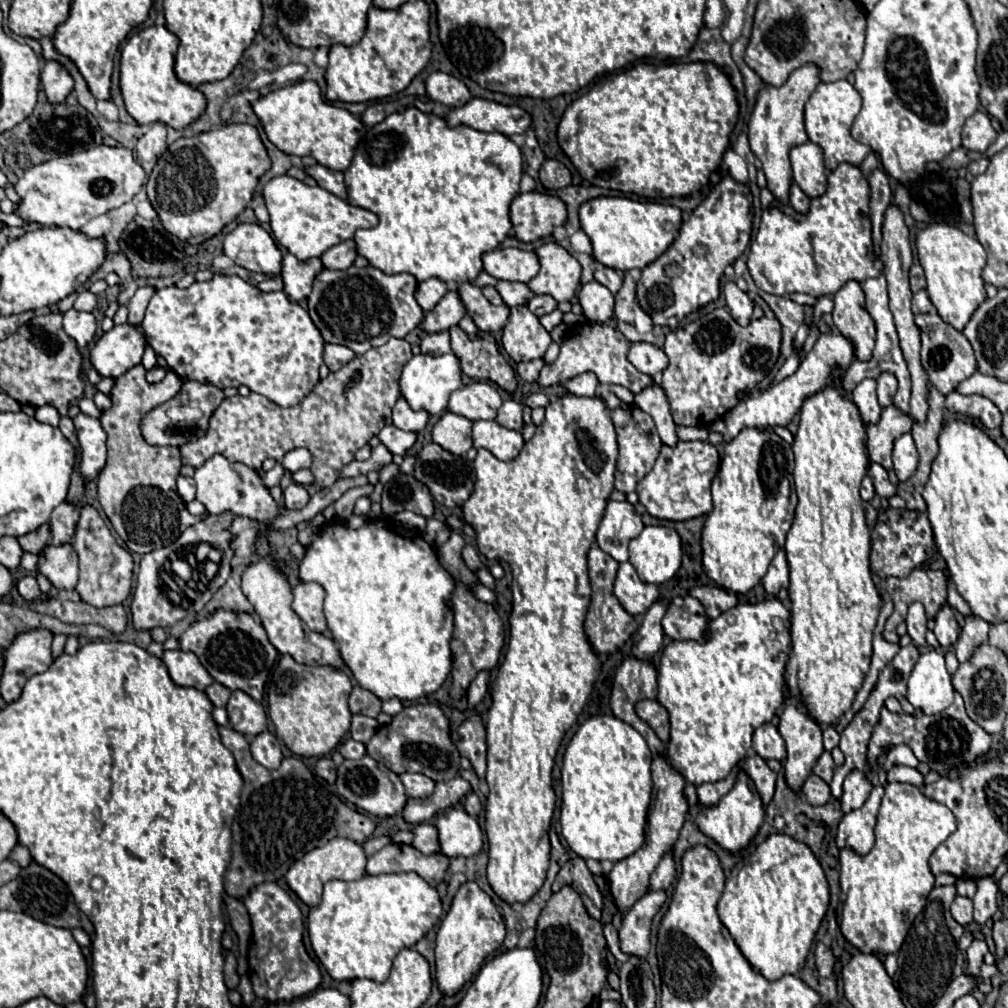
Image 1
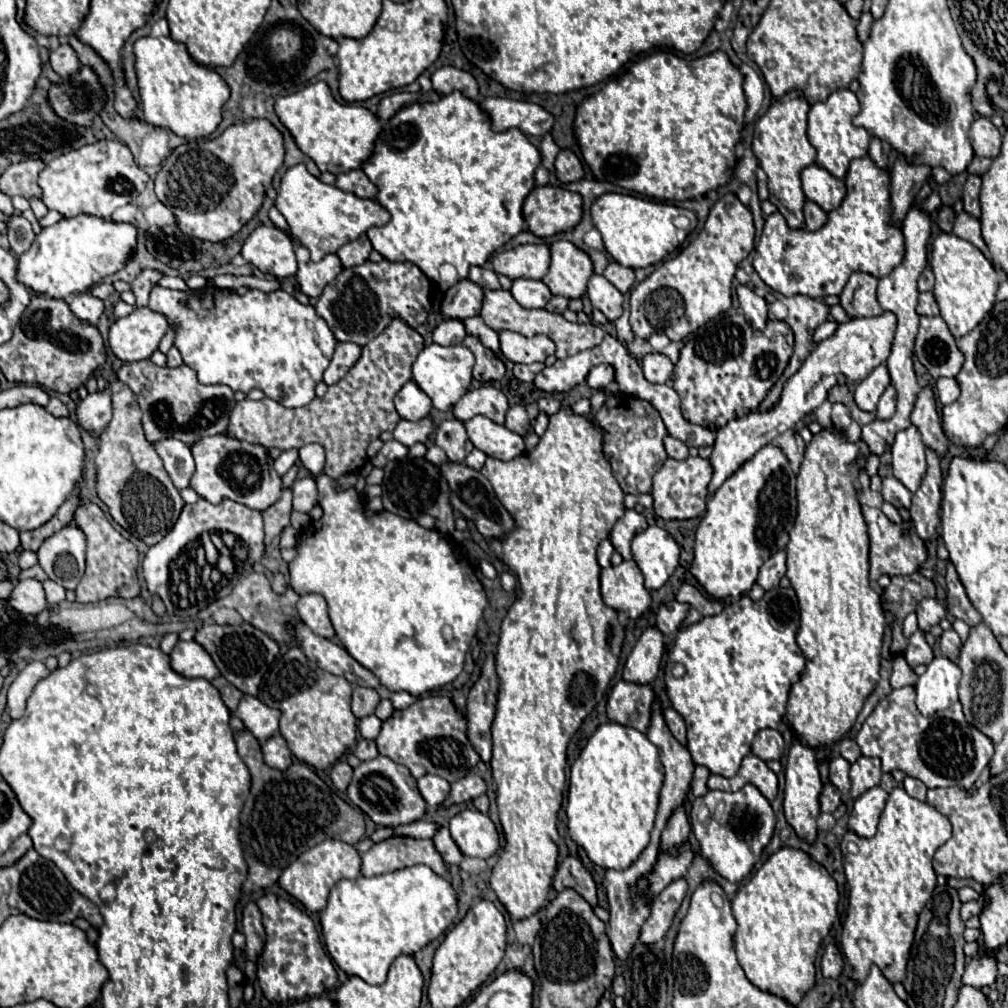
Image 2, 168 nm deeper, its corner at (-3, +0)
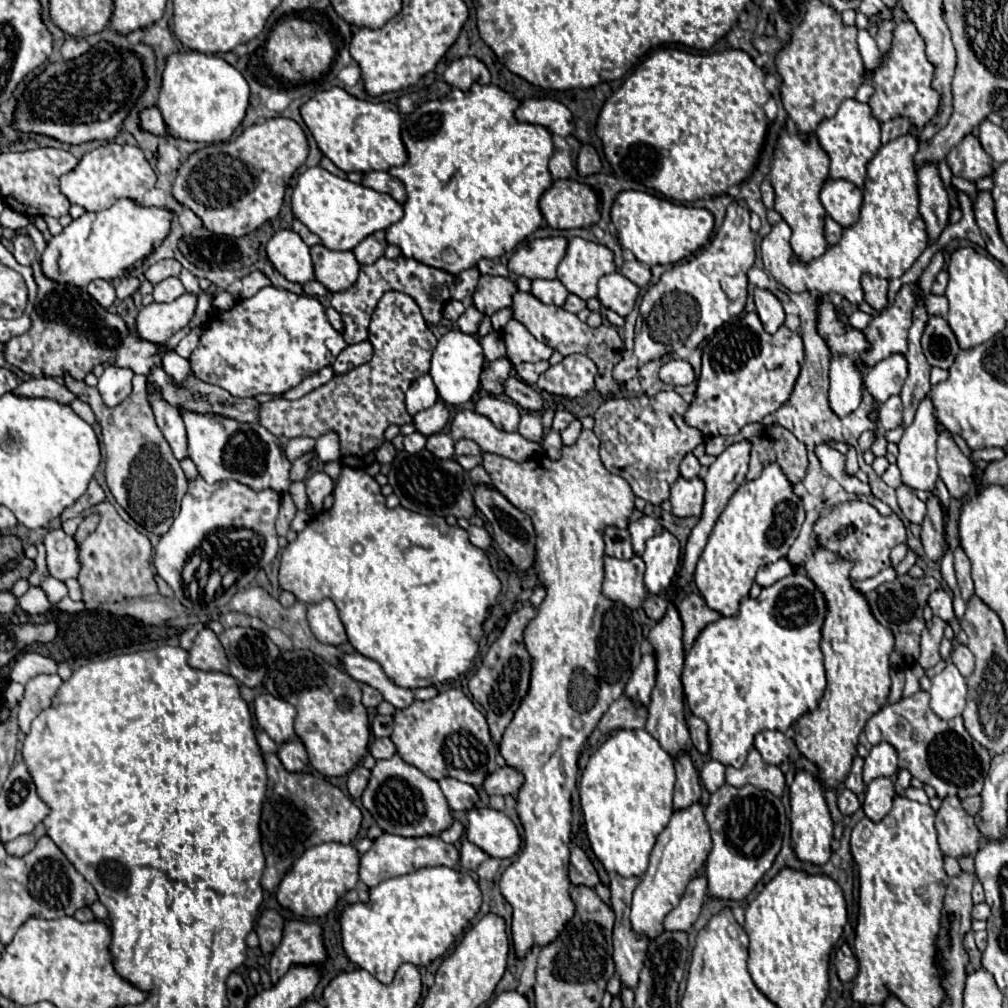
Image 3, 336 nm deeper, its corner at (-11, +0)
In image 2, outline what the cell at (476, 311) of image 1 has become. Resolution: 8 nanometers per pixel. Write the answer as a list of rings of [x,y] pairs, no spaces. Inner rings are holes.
[[[487,290],[485,292],[485,300],[483,300],[483,308],[481,308],[481,318],[485,320],[487,326],[491,326],[493,330],[511,330],[517,334],[523,334],[527,338],[543,334],[547,338],[551,338],[557,346],[555,356],[557,358],[567,358],[573,354],[579,354],[587,348],[595,348],[601,344],[605,330],[601,326],[595,324],[573,324],[569,320],[565,320],[561,314],[553,314],[547,310],[527,310],[523,308],[509,290]]]

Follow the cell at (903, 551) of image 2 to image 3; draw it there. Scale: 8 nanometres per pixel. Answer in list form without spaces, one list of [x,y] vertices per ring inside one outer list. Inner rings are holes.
[[[859,500],[837,504],[835,508],[829,508],[827,514],[815,522],[813,530],[815,530],[815,534],[819,534],[821,544],[825,548],[831,548],[833,552],[839,552],[841,556],[855,560],[855,568],[851,570],[853,580],[873,578],[883,568],[889,568],[891,550],[897,544],[907,540],[905,526],[897,514],[881,516],[875,506],[871,506],[867,502],[859,502]]]

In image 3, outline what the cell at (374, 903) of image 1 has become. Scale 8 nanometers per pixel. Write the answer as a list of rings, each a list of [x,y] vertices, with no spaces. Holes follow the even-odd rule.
[[[421,868],[417,872],[397,876],[383,880],[381,884],[369,888],[369,900],[367,902],[355,902],[355,904],[345,904],[345,908],[339,914],[339,926],[341,926],[341,942],[347,958],[373,974],[379,982],[391,984],[395,970],[411,962],[415,966],[427,966],[435,958],[443,956],[463,934],[465,926],[471,922],[471,918],[479,912],[481,906],[481,892],[477,882],[465,874],[457,872],[451,868]]]

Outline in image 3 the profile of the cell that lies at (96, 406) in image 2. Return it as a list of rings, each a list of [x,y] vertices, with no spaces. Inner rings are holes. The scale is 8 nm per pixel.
[[[115,366],[105,368],[97,384],[97,390],[101,392],[105,406],[115,408],[131,394],[131,378],[133,372],[127,368],[115,368]]]

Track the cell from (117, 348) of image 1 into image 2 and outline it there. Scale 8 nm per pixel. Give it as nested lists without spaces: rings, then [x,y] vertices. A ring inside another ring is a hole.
[[[147,306],[135,308],[129,316],[119,318],[109,330],[111,352],[119,360],[137,362],[149,358],[169,328],[161,312],[151,312]]]

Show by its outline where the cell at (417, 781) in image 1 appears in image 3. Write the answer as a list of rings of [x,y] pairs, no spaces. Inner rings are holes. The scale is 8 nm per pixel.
[[[441,778],[439,786],[441,786],[451,810],[469,810],[479,800],[479,794],[471,784],[459,782],[455,778]]]

